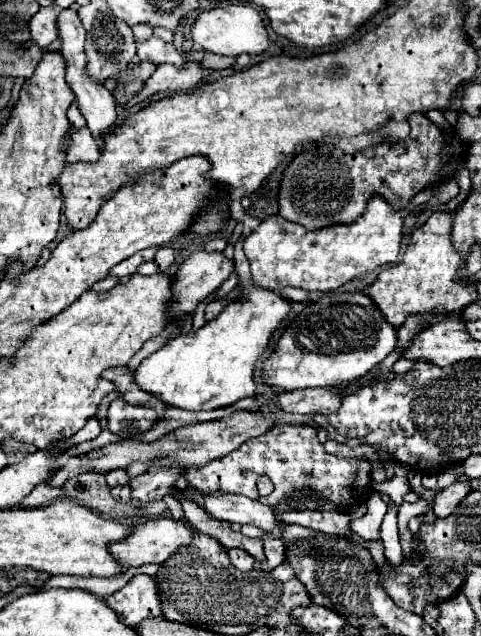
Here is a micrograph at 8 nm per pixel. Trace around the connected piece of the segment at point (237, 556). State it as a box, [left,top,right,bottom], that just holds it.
[228,549,254,571]

